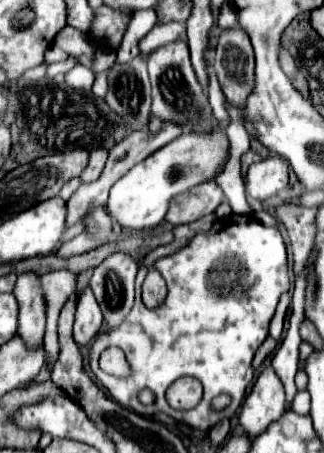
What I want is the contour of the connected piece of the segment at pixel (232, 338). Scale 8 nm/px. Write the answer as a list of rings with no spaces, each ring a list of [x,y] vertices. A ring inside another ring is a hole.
[[[230,214],[226,218],[218,218],[214,222],[214,226],[208,232],[196,234],[182,250],[158,258],[154,262],[154,268],[162,274],[162,278],[166,280],[168,286],[168,296],[164,300],[164,304],[160,308],[146,308],[140,300],[140,286],[148,274],[148,268],[142,266],[138,270],[136,276],[136,302],[132,312],[124,318],[124,322],[120,324],[120,328],[108,328],[104,326],[104,330],[94,338],[94,342],[90,344],[90,370],[92,374],[100,380],[100,384],[108,390],[110,398],[116,400],[118,404],[142,414],[142,416],[154,416],[156,412],[164,412],[168,416],[172,416],[178,422],[184,422],[192,428],[198,430],[210,430],[216,422],[220,422],[222,418],[232,418],[238,410],[238,406],[242,404],[244,396],[246,396],[246,388],[252,382],[254,376],[254,368],[252,368],[252,358],[254,352],[258,350],[258,346],[266,340],[268,336],[268,324],[274,316],[278,298],[282,292],[286,292],[290,288],[290,278],[288,278],[288,258],[286,258],[286,246],[284,240],[280,236],[280,232],[276,228],[268,228],[262,222],[258,222],[252,216],[238,216],[238,214]],[[232,260],[234,264],[234,272],[228,274],[224,270],[226,262]],[[108,346],[118,346],[124,350],[126,360],[130,364],[130,376],[126,378],[114,378],[106,372],[102,372],[98,368],[98,358],[100,352],[106,350]],[[180,376],[194,376],[202,382],[204,386],[204,398],[202,402],[192,408],[192,410],[174,410],[168,402],[166,402],[166,390],[168,386],[178,380]],[[142,388],[150,388],[156,394],[156,402],[154,406],[142,406],[136,398],[136,394]],[[220,394],[228,394],[232,398],[230,406],[226,406],[222,412],[212,410],[212,400]]]

